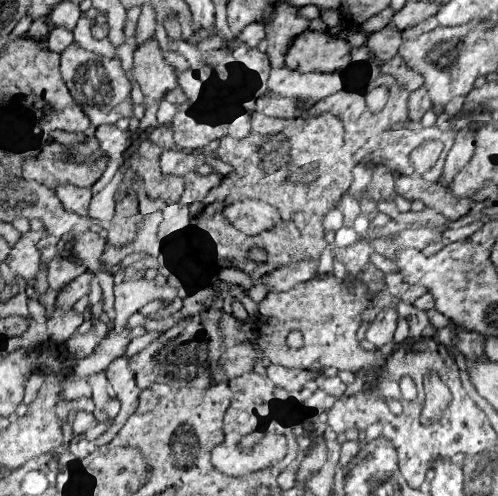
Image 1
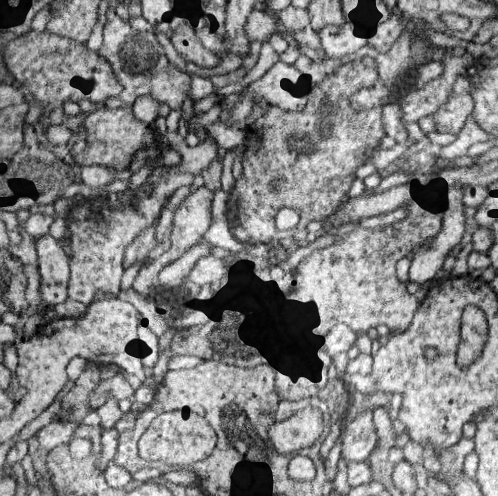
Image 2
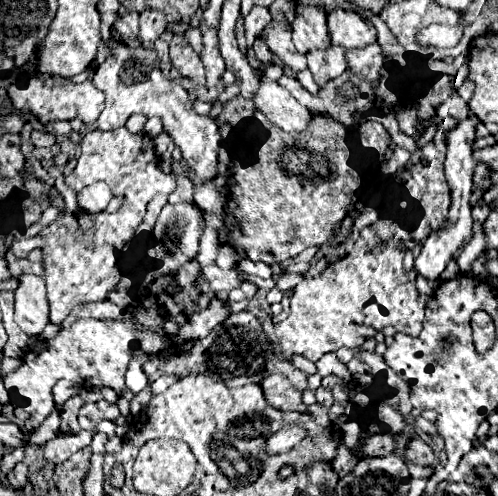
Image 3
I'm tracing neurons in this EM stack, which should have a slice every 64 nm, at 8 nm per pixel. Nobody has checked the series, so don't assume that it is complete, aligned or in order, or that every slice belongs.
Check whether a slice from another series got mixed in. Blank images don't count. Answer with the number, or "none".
none

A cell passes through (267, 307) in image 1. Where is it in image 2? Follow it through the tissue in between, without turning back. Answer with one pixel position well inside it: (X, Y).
(353, 282)

